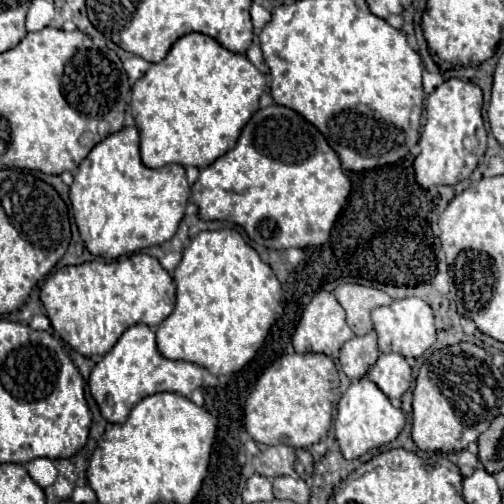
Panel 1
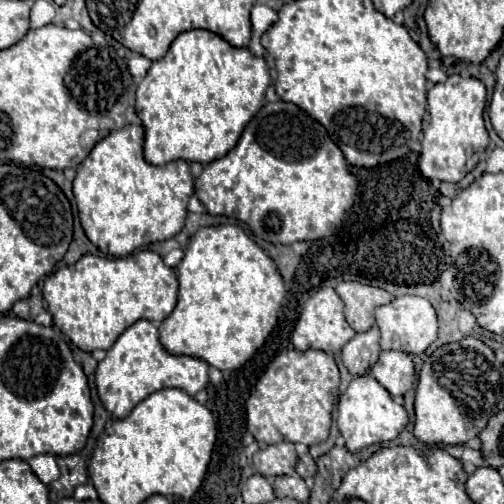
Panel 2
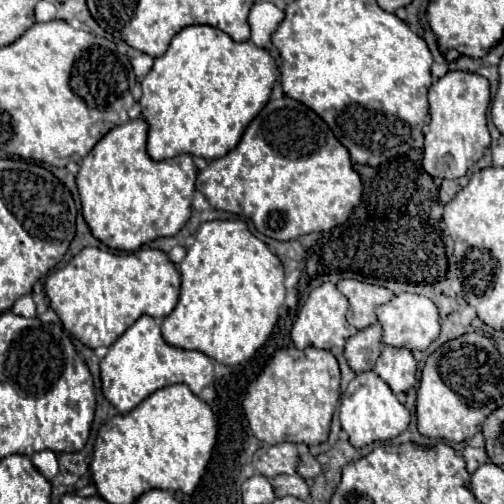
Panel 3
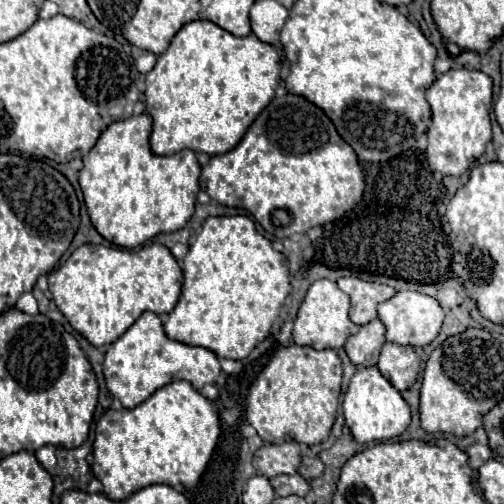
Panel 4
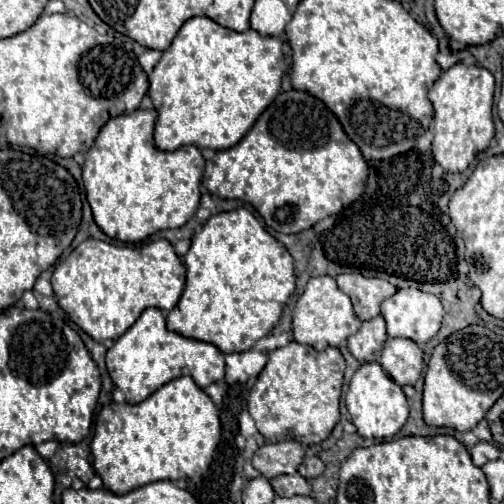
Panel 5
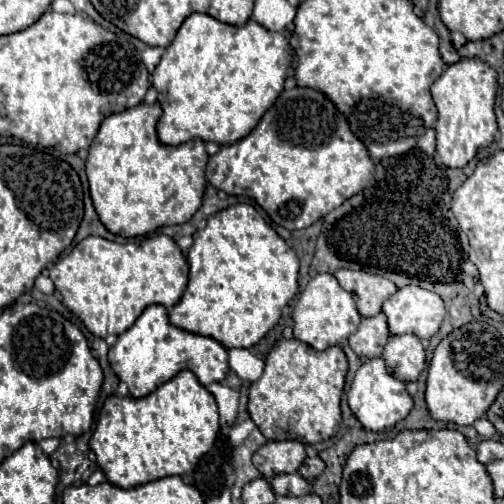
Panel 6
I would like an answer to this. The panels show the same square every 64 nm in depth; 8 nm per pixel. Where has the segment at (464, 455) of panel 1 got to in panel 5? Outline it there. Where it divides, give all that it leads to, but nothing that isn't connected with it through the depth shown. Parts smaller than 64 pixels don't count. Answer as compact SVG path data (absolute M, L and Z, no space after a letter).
M478 442L478 444L470 450L470 454L472 454L472 462L474 462L476 466L484 466L486 462L500 458L500 448L494 446L494 444L490 444L490 442Z

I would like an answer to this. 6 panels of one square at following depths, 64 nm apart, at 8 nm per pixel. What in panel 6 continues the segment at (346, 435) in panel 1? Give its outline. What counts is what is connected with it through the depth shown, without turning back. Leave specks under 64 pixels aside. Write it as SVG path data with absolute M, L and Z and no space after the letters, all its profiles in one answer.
M372 358L358 368L358 372L354 376L354 382L348 390L348 404L350 404L352 414L360 420L360 424L366 430L380 432L380 430L394 428L400 420L404 420L412 410L414 400L408 394L406 384L388 372L384 360L382 358Z

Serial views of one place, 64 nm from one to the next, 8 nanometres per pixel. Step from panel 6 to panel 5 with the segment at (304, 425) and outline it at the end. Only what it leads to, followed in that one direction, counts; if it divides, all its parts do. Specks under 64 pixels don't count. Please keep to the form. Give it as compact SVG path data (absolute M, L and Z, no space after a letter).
M292 340L286 346L270 352L268 362L248 398L248 412L254 418L258 432L268 442L288 438L310 446L326 440L340 422L338 406L344 368L346 362L338 348L326 348L324 352L318 352L312 346Z

